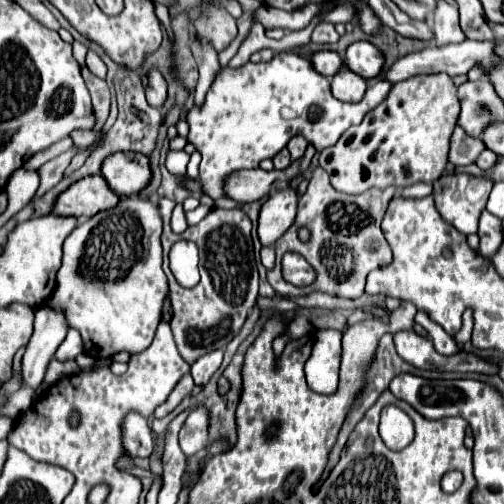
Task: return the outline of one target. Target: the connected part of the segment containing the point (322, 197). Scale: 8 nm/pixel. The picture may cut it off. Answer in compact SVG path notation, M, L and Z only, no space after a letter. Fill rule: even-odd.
M317 167L311 175L307 191L299 199L297 219L293 227L285 231L283 237L275 241L275 253L277 261L271 271L267 271L267 281L279 295L287 297L303 297L311 291L325 291L329 295L339 295L347 299L361 297L365 293L365 277L369 271L377 267L387 267L391 263L391 247L383 237L381 231L381 219L385 215L387 203L397 193L395 187L387 189L371 189L359 195L347 195L339 193L331 187L327 171ZM297 227L307 227L311 231L311 241L301 243L297 239ZM295 251L303 255L313 269L317 271L317 281L309 287L295 287L287 283L279 271L279 261L283 253Z

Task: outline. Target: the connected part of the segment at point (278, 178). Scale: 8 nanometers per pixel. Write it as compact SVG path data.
M309 145L305 155L299 161L293 161L287 169L283 171L263 171L263 169L249 169L249 171L237 171L235 175L227 177L227 183L223 185L223 189L227 191L225 197L237 201L237 203L253 203L265 195L269 195L273 189L277 189L277 185L285 185L285 181L291 181L295 175L303 173L309 163L311 157L315 155L315 147Z

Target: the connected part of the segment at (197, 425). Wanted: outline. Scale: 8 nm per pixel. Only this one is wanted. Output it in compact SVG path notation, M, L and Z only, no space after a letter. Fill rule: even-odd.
M197 407L189 413L178 434L178 441L186 456L205 449L207 445L207 411L205 409Z

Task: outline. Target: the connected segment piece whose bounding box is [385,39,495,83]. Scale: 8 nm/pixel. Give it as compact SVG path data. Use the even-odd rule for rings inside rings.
M465 39L461 43L455 43L455 45L445 45L445 47L427 47L423 51L417 51L417 53L407 53L403 57L397 59L397 63L393 63L387 73L385 73L385 81L389 83L397 83L397 81L405 81L413 75L421 75L421 73L447 73L449 77L457 77L457 75L467 75L471 71L471 67L477 63L477 61L487 61L491 55L493 55L493 45L495 43L479 43L479 41L471 41L471 39Z

